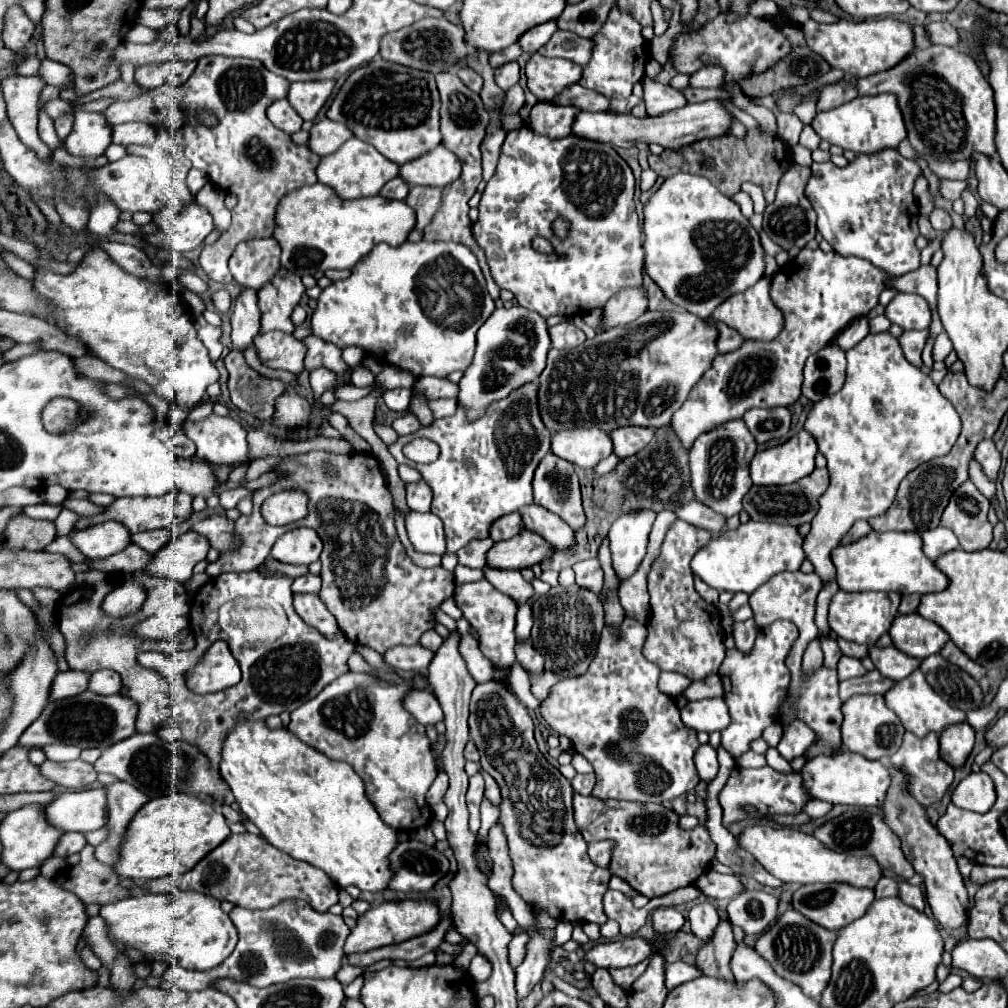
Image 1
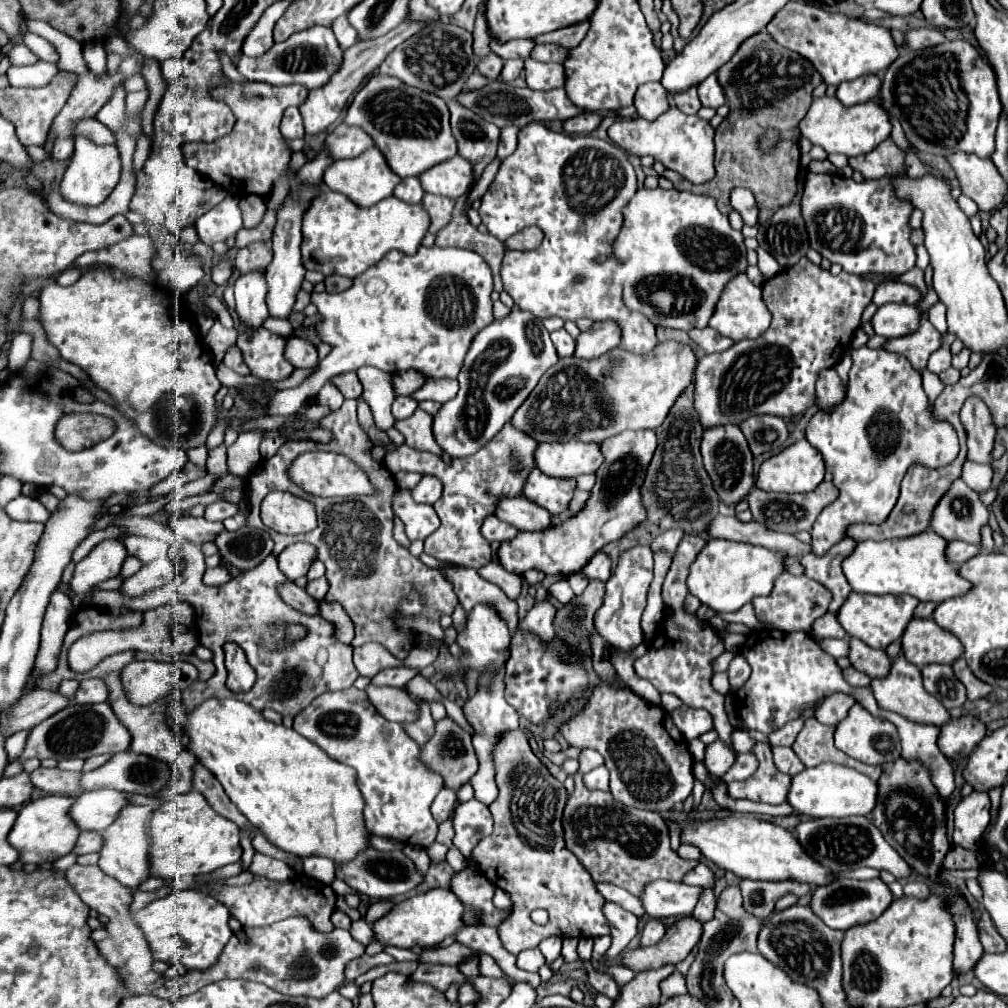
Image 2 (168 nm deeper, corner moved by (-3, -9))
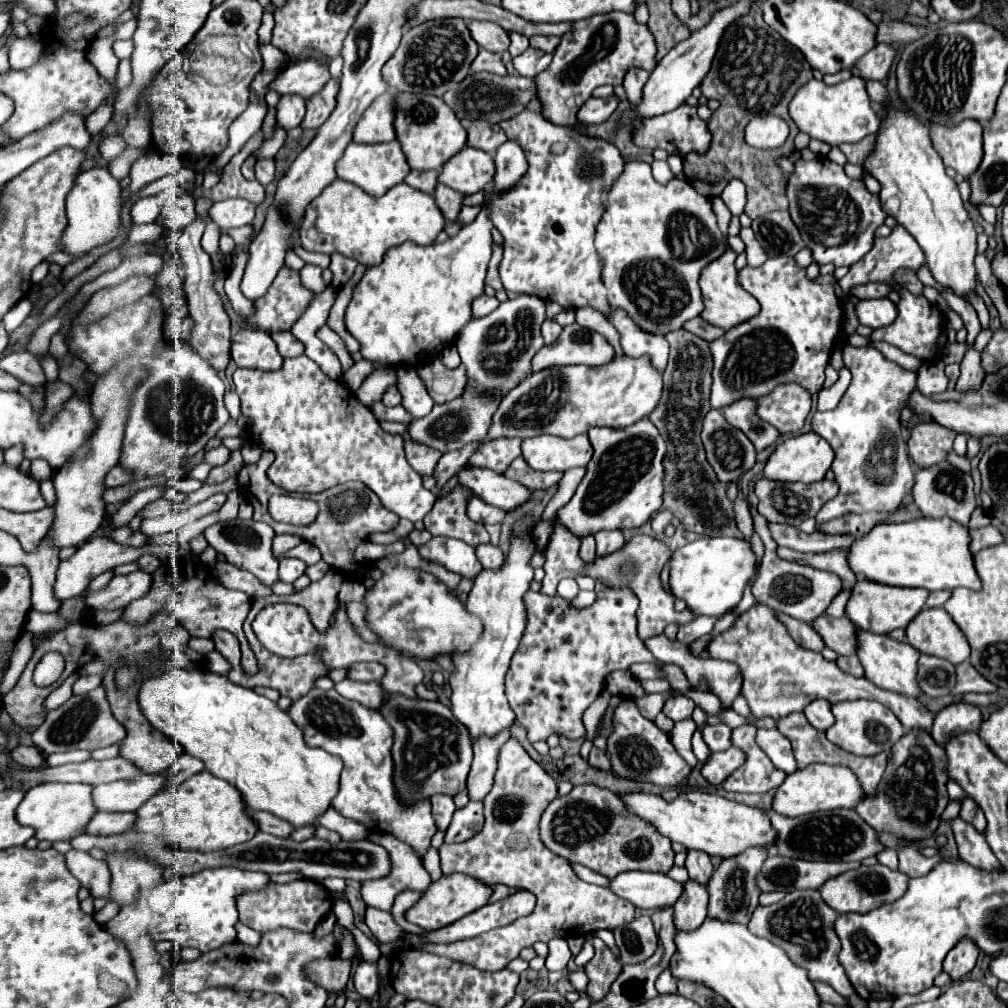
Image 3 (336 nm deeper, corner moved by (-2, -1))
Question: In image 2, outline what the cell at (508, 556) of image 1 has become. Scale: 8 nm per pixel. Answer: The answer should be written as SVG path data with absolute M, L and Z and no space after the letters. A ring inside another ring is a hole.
M626 431L600 443L604 463L596 471L596 483L590 491L586 505L570 519L552 525L544 531L520 531L514 539L502 541L498 557L506 571L522 575L528 569L540 569L548 575L570 575L582 571L590 557L610 541L624 537L630 529L636 529L646 521L646 509L642 505L640 487L646 477L646 467L652 461L656 449L654 431Z

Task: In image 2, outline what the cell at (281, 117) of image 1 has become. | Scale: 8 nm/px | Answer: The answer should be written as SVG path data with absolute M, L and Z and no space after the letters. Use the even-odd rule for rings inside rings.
M288 107L284 111L282 117L282 125L280 125L280 133L286 139L296 139L296 137L304 137L304 125L302 125L302 117L298 107Z

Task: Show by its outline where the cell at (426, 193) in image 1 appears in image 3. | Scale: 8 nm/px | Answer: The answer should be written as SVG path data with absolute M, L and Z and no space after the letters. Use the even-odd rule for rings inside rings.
M437 185L433 197L435 197L435 203L441 209L445 221L451 223L459 215L459 211L461 211L461 199L463 199L463 195L457 193L457 191L453 191L453 189L449 189L447 185Z

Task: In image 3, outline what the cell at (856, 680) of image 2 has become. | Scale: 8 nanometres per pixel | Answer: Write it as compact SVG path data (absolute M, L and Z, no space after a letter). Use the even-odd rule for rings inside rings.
M857 655L839 657L837 659L837 665L839 665L839 669L843 669L845 673L851 673L853 677L863 677L863 669L861 669L861 663L859 663L859 657Z

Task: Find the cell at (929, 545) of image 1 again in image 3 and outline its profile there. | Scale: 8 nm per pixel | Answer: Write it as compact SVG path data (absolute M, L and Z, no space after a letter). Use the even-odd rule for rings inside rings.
M993 525L981 527L981 529L969 529L969 537L971 537L971 543L969 543L971 553L977 553L985 547L993 547L993 545L1003 543L1003 535Z

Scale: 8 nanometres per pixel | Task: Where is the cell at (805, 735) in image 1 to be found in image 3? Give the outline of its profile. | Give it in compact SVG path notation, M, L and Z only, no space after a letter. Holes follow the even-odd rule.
M777 547L777 555L781 559L787 559L787 561L795 561L795 563L801 563L801 565L811 565L811 567L817 567L817 569L831 571L831 573L839 575L839 579L843 581L843 591L849 591L857 583L857 577L853 575L853 571L847 565L845 549L833 549L833 551L827 551L827 553L815 553L813 555L813 553L791 551L787 547Z

